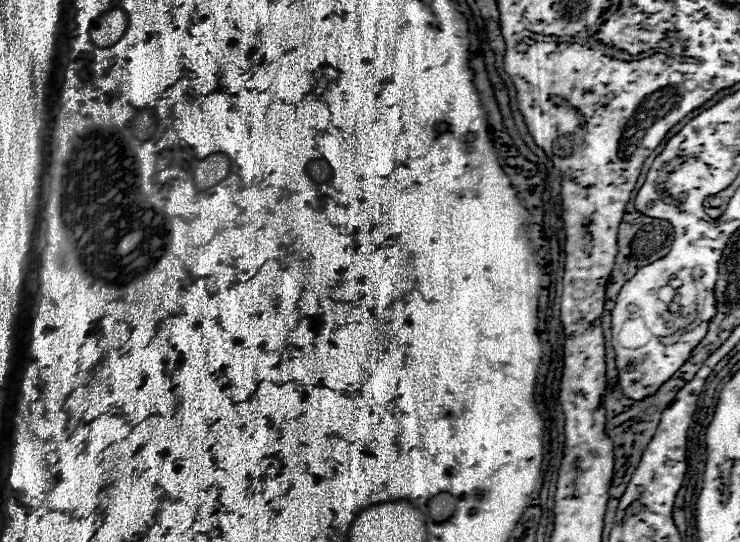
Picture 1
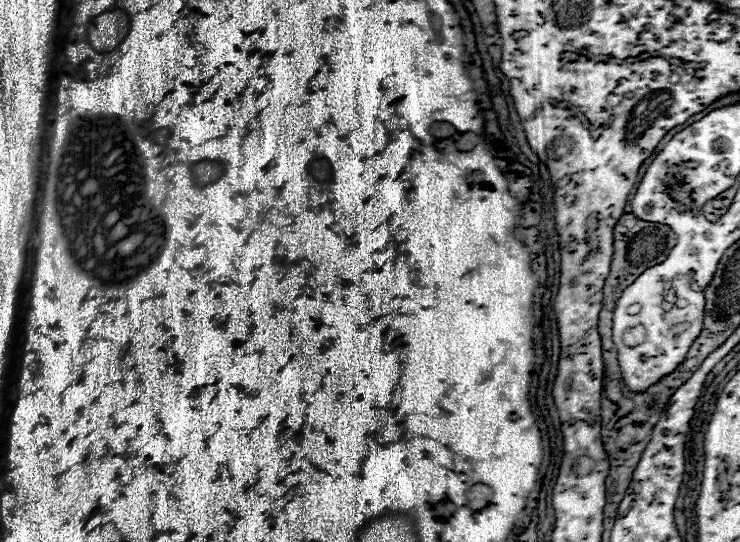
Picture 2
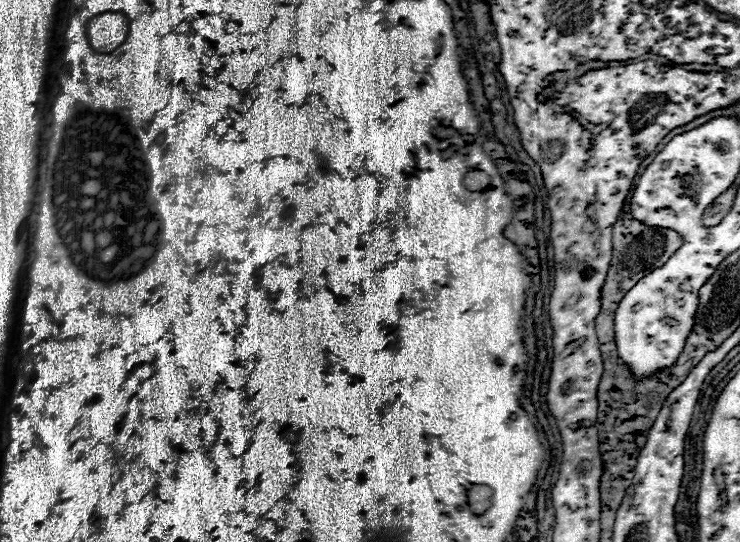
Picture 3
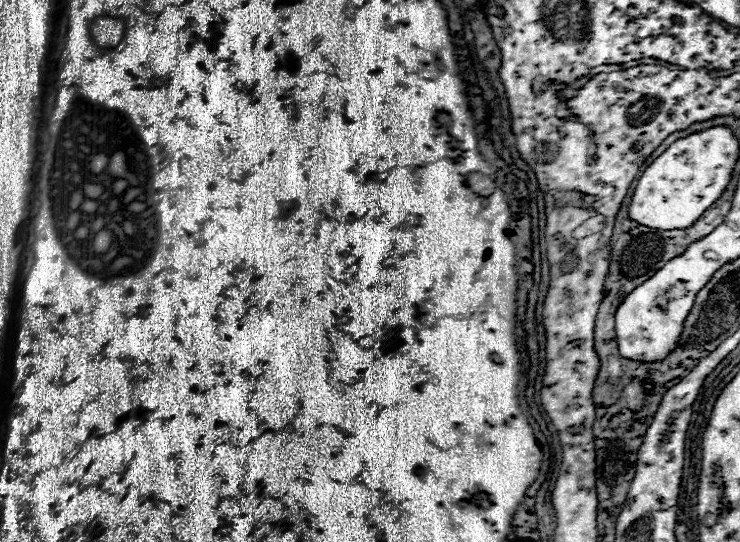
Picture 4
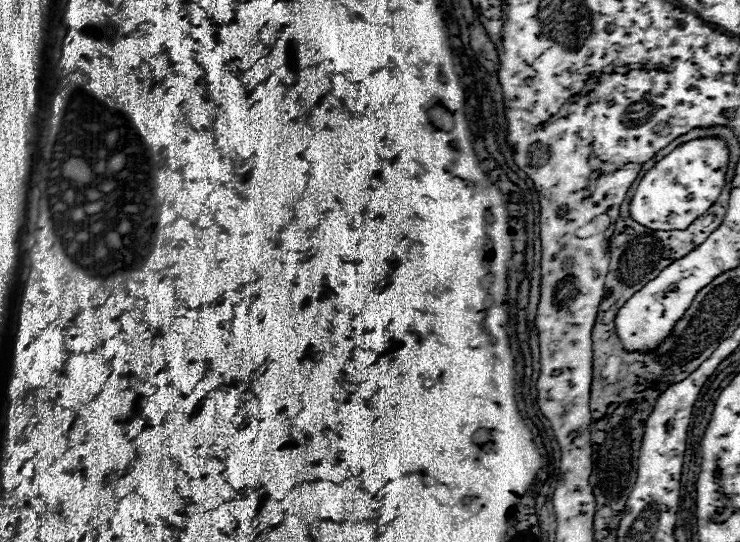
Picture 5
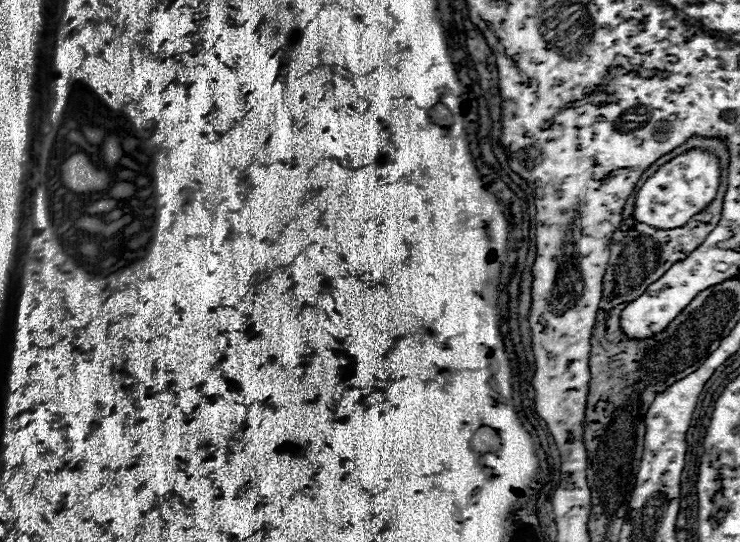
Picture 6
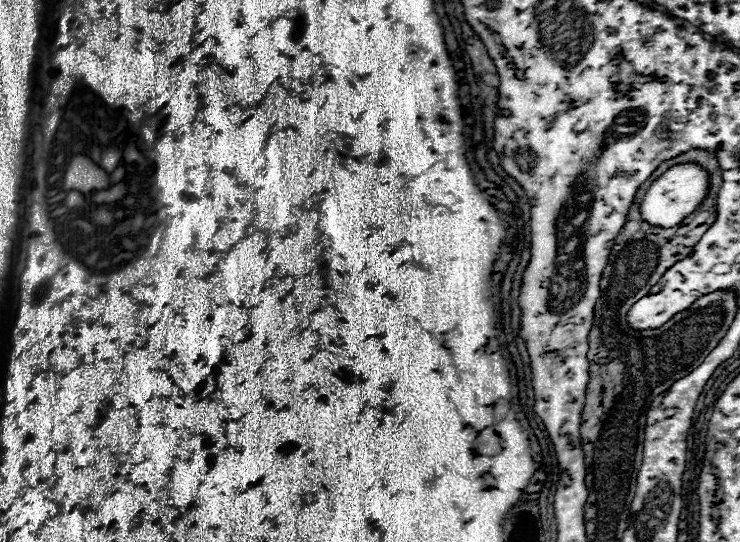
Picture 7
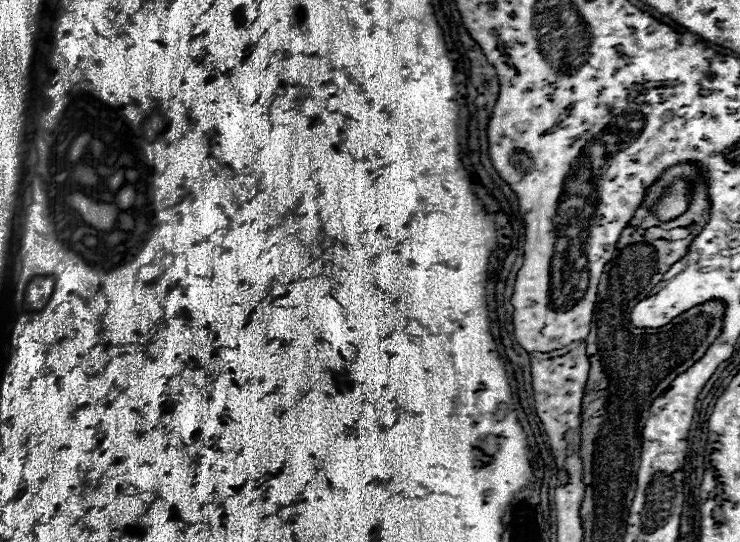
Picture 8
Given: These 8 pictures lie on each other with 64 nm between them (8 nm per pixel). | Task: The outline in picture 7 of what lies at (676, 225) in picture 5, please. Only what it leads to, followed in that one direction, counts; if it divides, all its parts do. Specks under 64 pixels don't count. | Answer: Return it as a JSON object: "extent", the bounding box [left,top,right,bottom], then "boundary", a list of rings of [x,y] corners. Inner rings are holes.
{"extent":[640,168,706,228],"boundary":[[[670,168],[647,190],[640,205],[641,216],[654,226],[671,228],[692,214],[706,194],[706,174],[700,168]]]}

